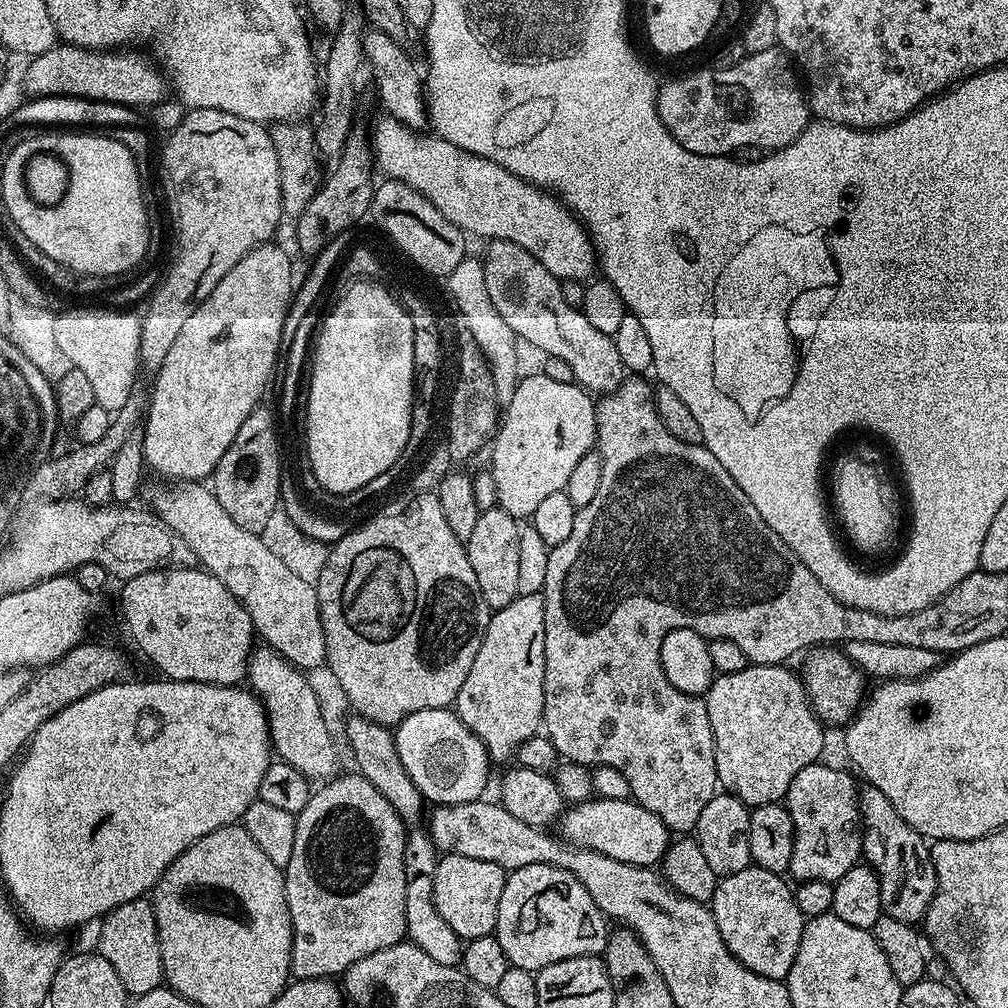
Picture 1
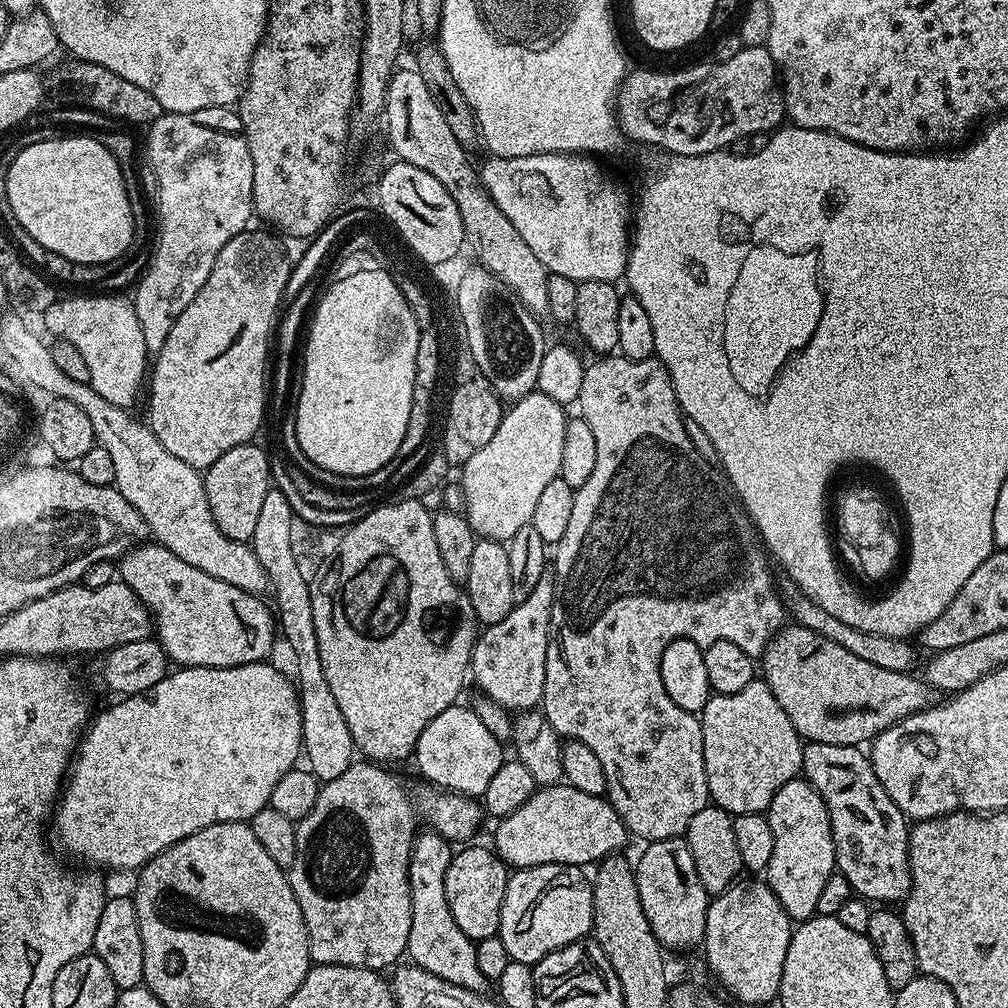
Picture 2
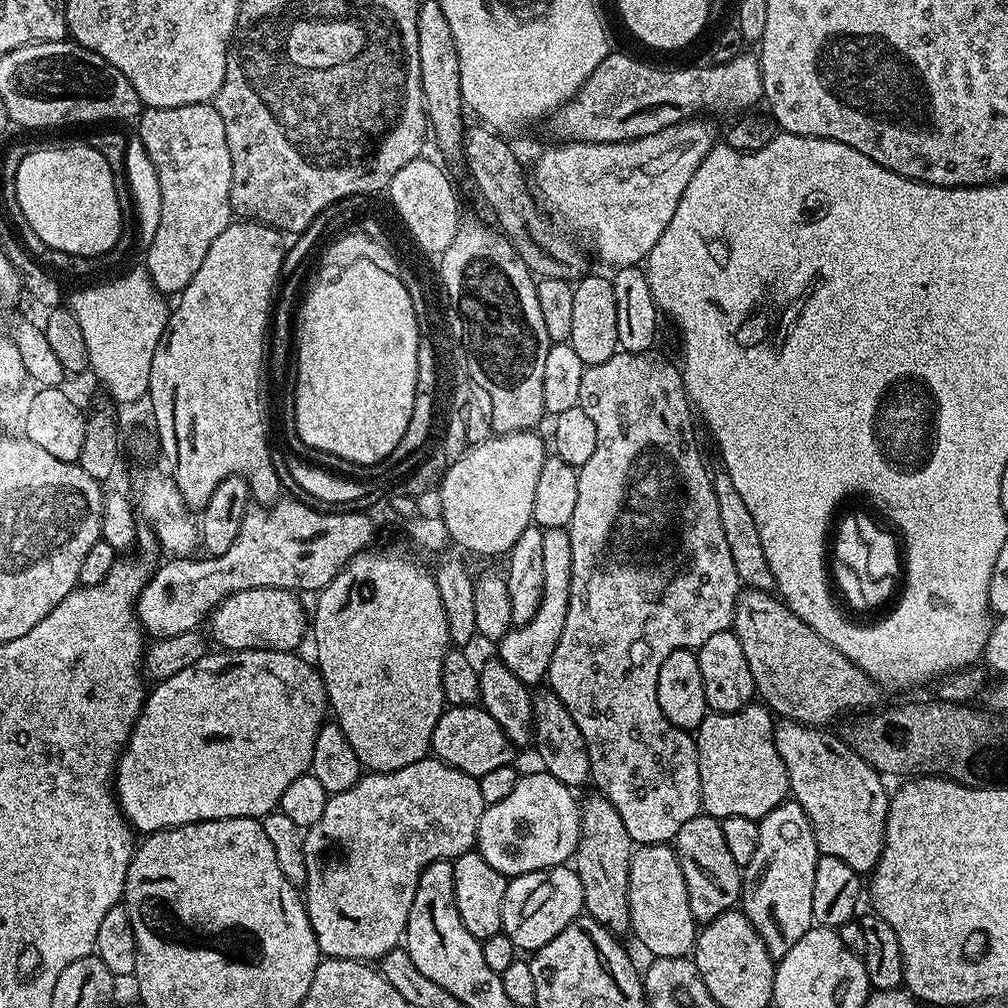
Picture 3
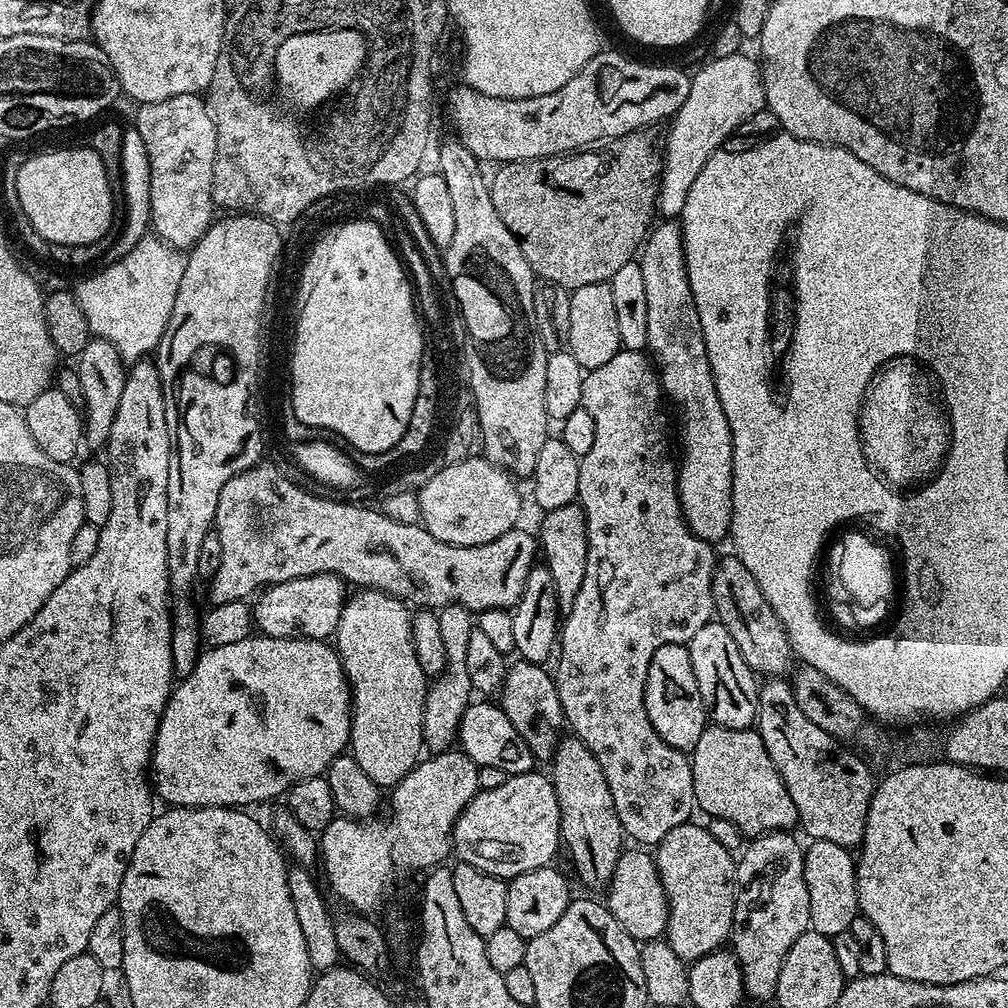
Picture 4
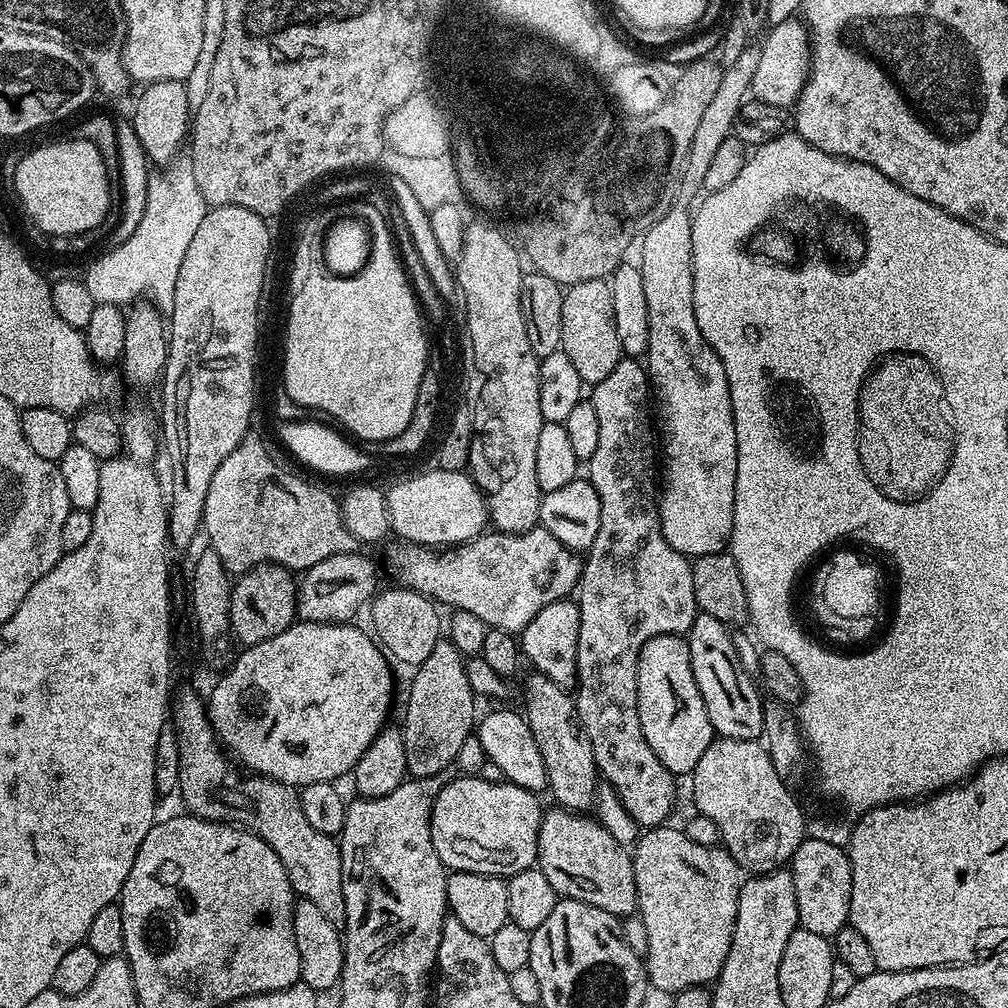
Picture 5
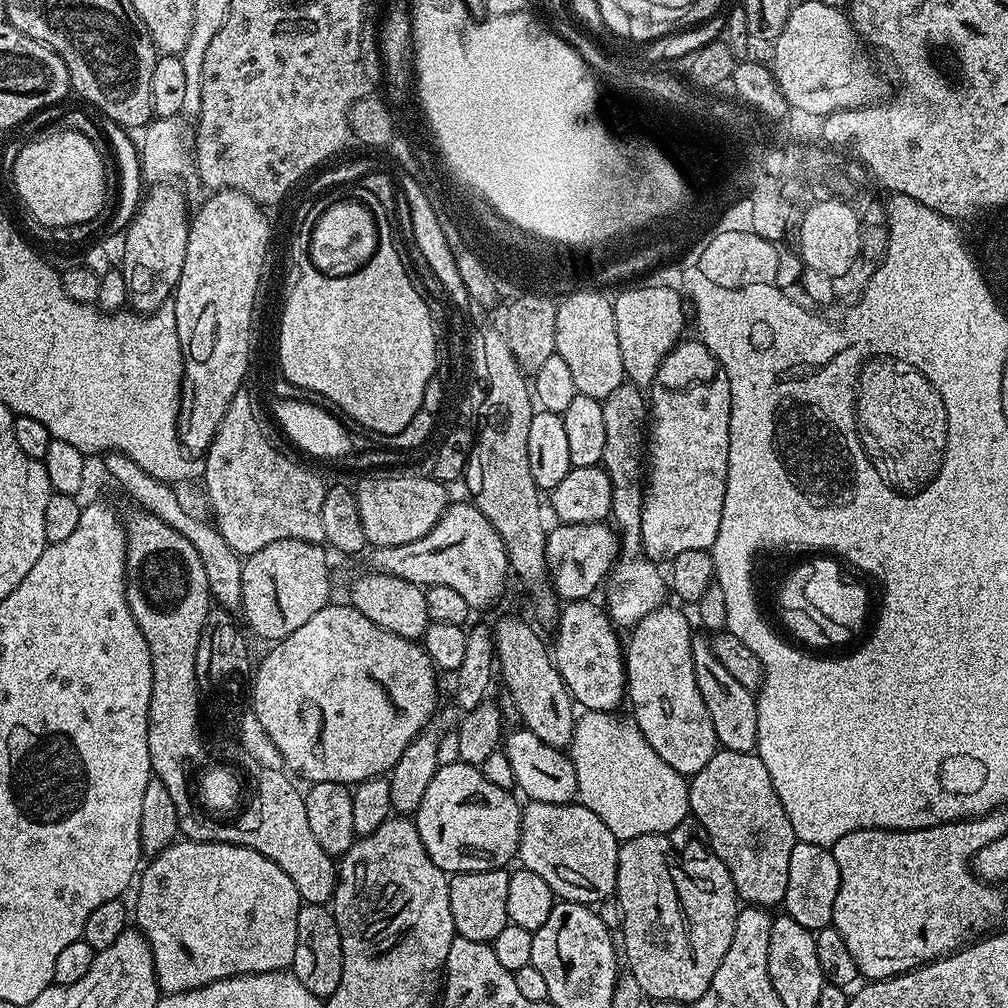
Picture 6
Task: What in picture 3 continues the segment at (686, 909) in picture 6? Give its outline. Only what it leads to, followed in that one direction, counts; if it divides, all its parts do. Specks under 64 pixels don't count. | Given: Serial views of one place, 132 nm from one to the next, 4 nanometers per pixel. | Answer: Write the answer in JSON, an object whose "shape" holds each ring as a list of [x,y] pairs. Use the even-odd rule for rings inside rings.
{"shape":[[[701,814],[690,818],[678,830],[674,841],[676,857],[682,866],[682,878],[686,878],[686,894],[690,898],[690,910],[697,922],[718,918],[718,914],[733,911],[740,903],[742,869],[736,865],[722,835],[717,817]]]}

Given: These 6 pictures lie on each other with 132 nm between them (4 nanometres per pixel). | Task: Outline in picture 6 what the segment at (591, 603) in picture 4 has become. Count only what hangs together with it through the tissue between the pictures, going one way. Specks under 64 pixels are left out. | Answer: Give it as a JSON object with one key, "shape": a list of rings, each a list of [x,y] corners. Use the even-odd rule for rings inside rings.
{"shape":[[[625,382],[610,394],[610,398],[602,401],[604,421],[606,421],[606,450],[602,467],[610,478],[612,486],[612,515],[614,525],[620,538],[620,555],[616,558],[611,572],[608,573],[608,604],[606,611],[617,629],[630,630],[650,610],[661,607],[665,603],[666,576],[659,572],[657,565],[644,555],[640,543],[640,527],[642,526],[642,506],[644,505],[644,489],[646,487],[646,468],[642,461],[646,456],[646,425],[650,420],[650,404],[645,393],[635,384]]]}

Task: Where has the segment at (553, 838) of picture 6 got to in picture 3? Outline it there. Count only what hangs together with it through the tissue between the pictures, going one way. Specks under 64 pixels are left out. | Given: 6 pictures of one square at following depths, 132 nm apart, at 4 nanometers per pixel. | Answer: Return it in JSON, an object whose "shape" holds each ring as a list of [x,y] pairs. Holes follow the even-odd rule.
{"shape":[[[641,844],[632,853],[628,905],[632,919],[631,935],[649,952],[649,957],[687,957],[695,949],[698,922],[690,910],[690,898],[686,894],[686,878],[682,878],[682,866],[676,857],[675,847],[668,844]]]}

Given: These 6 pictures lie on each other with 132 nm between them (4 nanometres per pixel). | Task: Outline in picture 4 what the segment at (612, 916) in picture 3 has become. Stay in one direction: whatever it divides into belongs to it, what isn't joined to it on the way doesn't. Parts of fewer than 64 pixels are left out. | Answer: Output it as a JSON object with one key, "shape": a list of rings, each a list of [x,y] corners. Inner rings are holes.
{"shape":[[[575,734],[561,739],[552,755],[550,779],[558,794],[560,811],[560,838],[563,847],[572,855],[572,864],[576,867],[576,876],[588,888],[607,889],[612,881],[618,858],[626,848],[624,827],[614,810],[614,797],[610,795],[610,786],[606,786],[606,774],[598,766],[598,758]]]}

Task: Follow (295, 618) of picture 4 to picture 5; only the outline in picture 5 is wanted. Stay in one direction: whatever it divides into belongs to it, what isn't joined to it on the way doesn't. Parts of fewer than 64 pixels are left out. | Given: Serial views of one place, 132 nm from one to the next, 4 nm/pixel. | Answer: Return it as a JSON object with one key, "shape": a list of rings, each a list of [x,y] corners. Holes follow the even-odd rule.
{"shape":[[[357,550],[346,554],[334,554],[330,558],[322,558],[322,562],[306,569],[301,575],[304,577],[299,577],[296,590],[296,614],[300,620],[322,622],[323,624],[347,624],[355,621],[357,619],[355,616],[363,608],[365,611],[366,605],[375,597],[381,584],[380,576],[376,573],[375,562],[370,557],[363,556],[362,552]]]}

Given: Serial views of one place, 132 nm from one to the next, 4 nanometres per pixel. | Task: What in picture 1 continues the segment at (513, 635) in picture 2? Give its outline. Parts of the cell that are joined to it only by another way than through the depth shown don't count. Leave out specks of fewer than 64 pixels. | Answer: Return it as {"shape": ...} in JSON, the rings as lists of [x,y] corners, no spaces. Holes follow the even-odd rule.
{"shape":[[[539,592],[529,596],[517,596],[510,606],[495,609],[488,617],[488,629],[482,638],[482,646],[478,646],[478,654],[474,654],[474,663],[470,666],[470,674],[466,674],[466,682],[462,682],[462,690],[458,690],[458,698],[454,711],[460,721],[475,734],[486,746],[489,761],[507,765],[515,757],[516,751],[532,736],[541,731],[544,722],[544,671],[546,670],[546,638],[544,637],[544,597]]]}

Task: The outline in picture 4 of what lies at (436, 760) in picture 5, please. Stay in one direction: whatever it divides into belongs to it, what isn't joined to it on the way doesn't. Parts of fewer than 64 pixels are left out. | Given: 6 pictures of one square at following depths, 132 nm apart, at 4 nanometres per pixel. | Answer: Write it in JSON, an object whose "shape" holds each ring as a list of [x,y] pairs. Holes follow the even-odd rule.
{"shape":[[[448,604],[436,612],[438,626],[442,626],[442,642],[446,645],[448,667],[443,676],[429,683],[424,703],[424,748],[429,753],[447,752],[457,743],[462,714],[474,696],[470,674],[466,674],[466,645],[474,631],[474,616],[460,604]]]}

